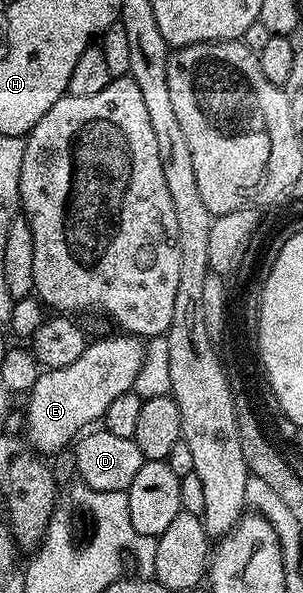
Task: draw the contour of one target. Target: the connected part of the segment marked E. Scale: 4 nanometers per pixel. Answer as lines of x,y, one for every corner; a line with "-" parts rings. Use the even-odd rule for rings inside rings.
130,335
118,336
92,340
85,347
81,359
69,363
69,367
40,372
37,383
33,383
31,392
25,397
25,440
36,453
54,455
66,450
84,430
102,422
113,399
136,388
135,380
143,369
144,342

